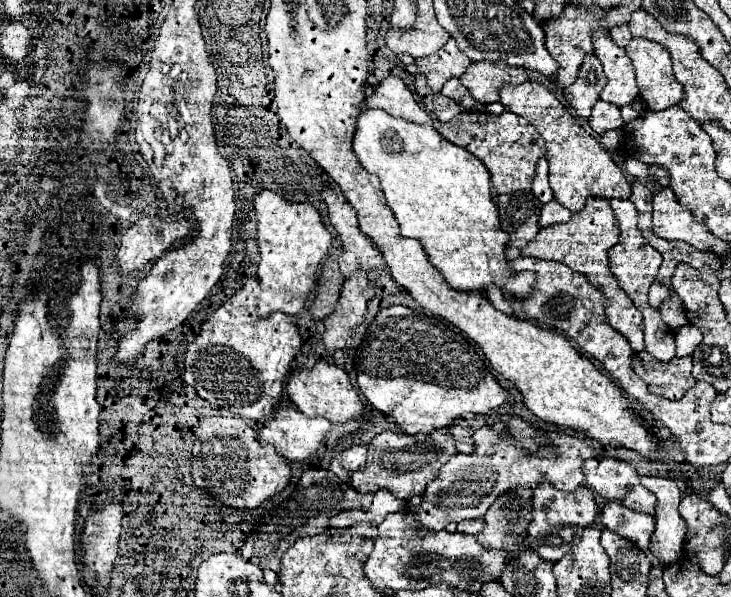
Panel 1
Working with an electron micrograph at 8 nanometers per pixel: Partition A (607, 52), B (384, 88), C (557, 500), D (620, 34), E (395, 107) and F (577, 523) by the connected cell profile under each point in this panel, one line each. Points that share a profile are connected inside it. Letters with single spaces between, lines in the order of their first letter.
A
B E
C F
D

